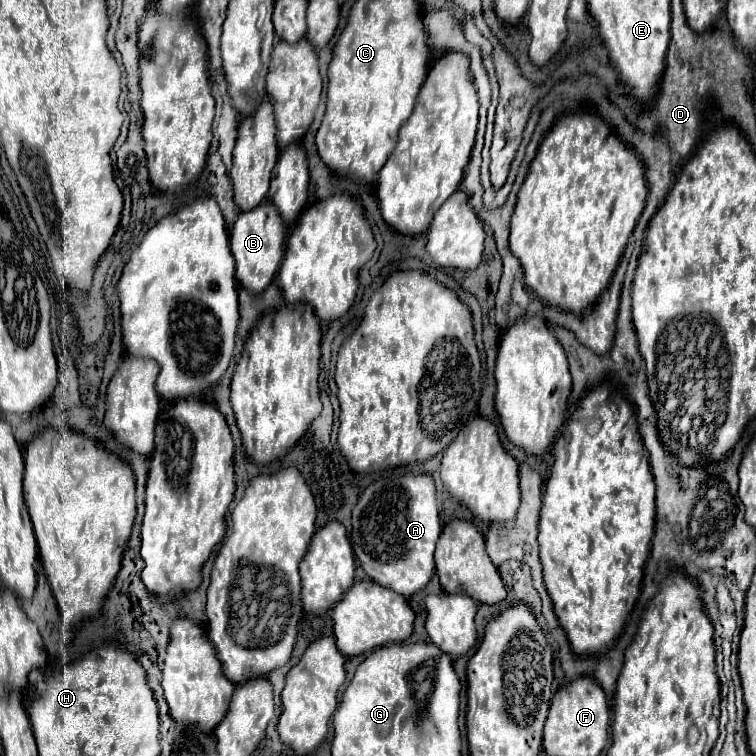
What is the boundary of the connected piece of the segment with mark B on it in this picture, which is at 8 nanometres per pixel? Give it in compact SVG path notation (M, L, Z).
M264 199L254 209L242 211L238 215L230 233L230 251L236 261L236 277L248 291L260 293L272 281L284 255L284 235L286 235L286 225L280 219L276 207L268 199Z

